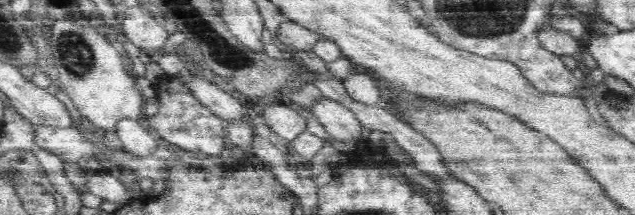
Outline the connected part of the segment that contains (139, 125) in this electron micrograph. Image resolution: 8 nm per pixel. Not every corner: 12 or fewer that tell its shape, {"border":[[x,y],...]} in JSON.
{"border":[[119,117],[114,132],[133,157],[157,152],[144,120]]}

